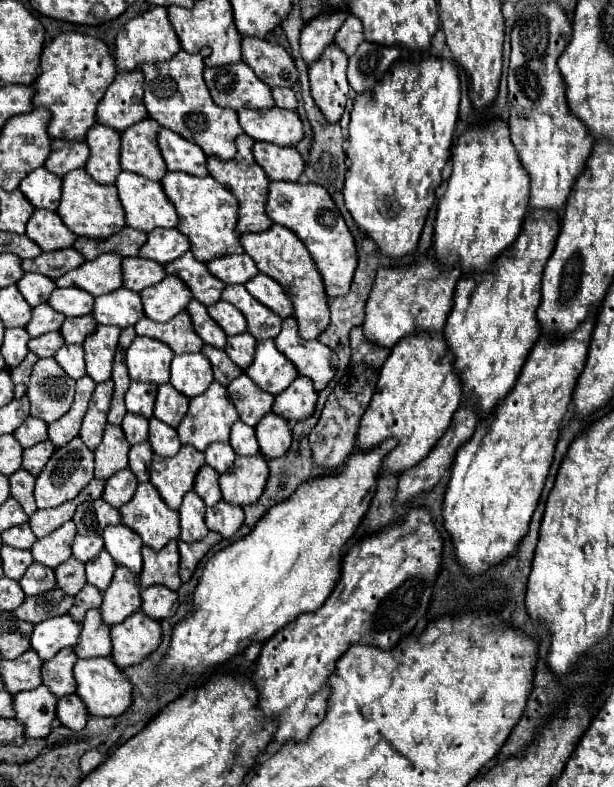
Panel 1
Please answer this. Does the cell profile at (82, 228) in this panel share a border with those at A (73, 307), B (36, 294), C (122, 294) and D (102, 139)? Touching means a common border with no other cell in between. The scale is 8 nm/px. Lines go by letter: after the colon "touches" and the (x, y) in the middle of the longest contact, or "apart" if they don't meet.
A: apart
B: apart
C: apart
D: touches (94, 179)

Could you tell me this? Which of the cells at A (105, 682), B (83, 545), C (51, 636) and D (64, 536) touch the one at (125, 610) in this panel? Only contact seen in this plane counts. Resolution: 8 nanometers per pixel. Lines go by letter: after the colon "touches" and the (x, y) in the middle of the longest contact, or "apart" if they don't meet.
A: apart
B: apart
C: apart
D: apart

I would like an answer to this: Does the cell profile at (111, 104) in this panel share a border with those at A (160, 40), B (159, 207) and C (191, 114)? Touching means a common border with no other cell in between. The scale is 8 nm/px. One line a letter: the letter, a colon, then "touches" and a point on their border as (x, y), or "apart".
A: touches (128, 70)
B: apart
C: touches (143, 92)

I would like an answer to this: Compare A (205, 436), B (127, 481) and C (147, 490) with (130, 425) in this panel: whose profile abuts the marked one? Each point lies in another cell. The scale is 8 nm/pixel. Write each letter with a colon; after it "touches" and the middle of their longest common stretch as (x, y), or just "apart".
A: apart
B: apart
C: apart

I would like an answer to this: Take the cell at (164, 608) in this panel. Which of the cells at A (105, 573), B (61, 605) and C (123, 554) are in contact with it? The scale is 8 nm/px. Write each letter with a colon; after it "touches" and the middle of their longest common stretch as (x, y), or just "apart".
A: apart
B: apart
C: apart

